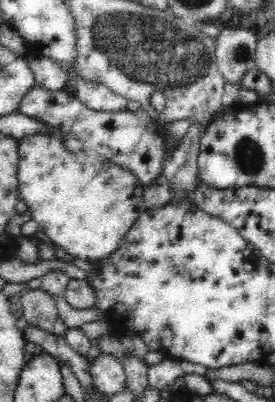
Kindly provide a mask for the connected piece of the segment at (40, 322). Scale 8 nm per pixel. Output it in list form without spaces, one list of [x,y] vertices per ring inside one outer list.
[[[24,283],[24,289],[19,294],[21,303],[18,308],[22,309],[22,315],[31,328],[58,337],[66,333],[66,326],[58,318],[55,301],[48,292],[44,292],[41,288],[34,290]]]

